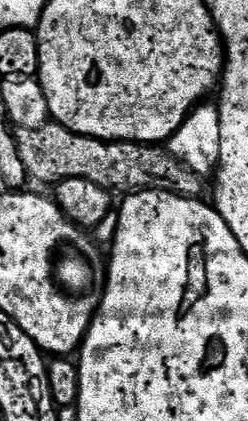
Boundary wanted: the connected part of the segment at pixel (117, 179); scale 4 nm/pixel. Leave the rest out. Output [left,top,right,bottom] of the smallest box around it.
[16,121,203,198]

